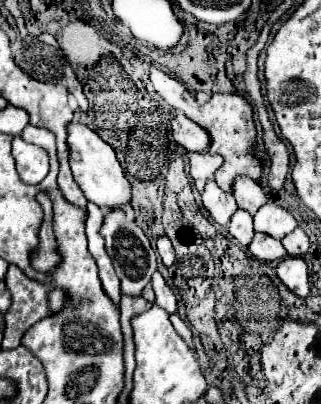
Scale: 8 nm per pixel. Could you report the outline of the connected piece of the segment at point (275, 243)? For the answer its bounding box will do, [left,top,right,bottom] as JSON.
[249,234,287,262]

